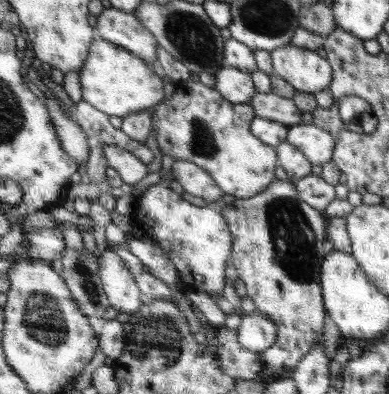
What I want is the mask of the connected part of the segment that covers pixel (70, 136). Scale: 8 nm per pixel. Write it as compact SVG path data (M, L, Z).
M47 97L44 102L47 108L50 109L50 116L53 117L58 129L58 136L62 141L63 149L65 149L75 161L79 162L79 165L87 165L90 146L80 124L77 124L77 121L69 117L69 115L61 109L61 105L54 99Z

